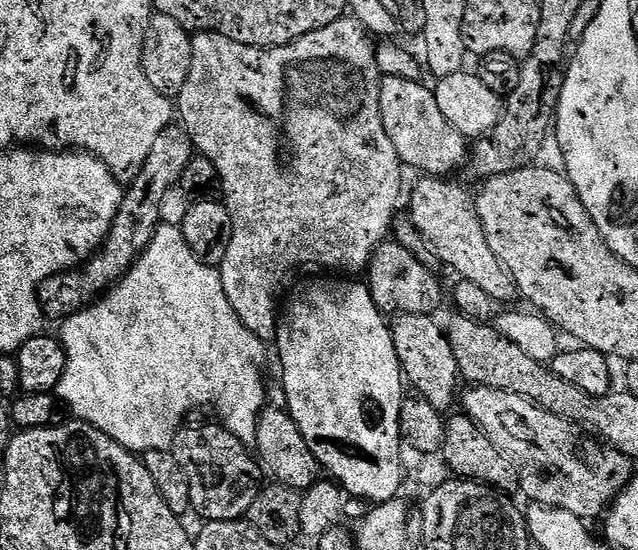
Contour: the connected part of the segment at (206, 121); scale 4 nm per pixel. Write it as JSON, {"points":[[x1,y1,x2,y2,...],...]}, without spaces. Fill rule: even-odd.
{"points":[[343,16,339,20,327,24,327,28,319,28,315,32,307,32,307,36,303,36,299,40,295,40,286,46,266,46,264,48,260,46,248,46,247,44,239,44,235,40,227,40,227,36,223,36,222,34,210,34,208,32,194,33,192,39,191,70,187,72,187,82,183,84,183,92,178,94,175,99,175,110,179,115,180,125,189,133,189,138,193,142,196,153,200,155,200,157,211,160,211,164,215,164,219,191,221,190,222,194,220,194,220,197,223,199,227,212,231,216,231,240,227,244,227,256,223,256,219,267,221,279,223,280,223,292,227,294,227,300,231,304,231,308,235,310,235,316,239,316,239,320,242,324,257,338,260,338,262,342,269,344,274,341,277,333,277,319,279,317,279,302,277,306,277,297,280,296,281,289,283,289,296,274,317,276,320,275,317,274,320,270,329,270,325,272,344,272,346,275,353,276,356,275,353,274,356,270,364,271,366,267,368,267,369,261,373,259,373,251,390,237,391,227,398,217,397,201,401,198,401,170,403,171,403,163,391,144,391,136,387,136,387,128,383,128,383,116,379,112,379,92,381,91,381,79,383,75,377,63,377,46,369,31,366,30,365,25,358,22,357,19,352,16]]}

